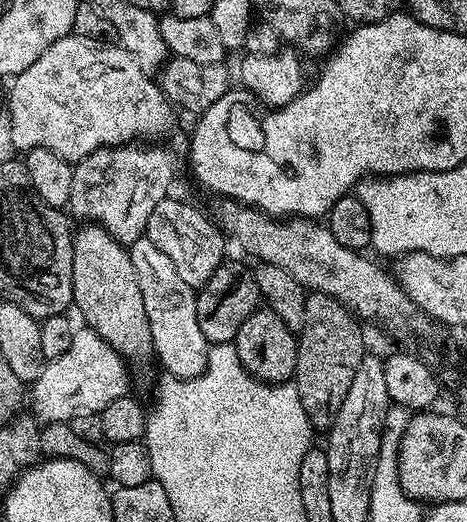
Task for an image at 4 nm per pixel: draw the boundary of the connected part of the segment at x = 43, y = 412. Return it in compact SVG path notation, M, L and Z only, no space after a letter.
M76 330L73 345L61 357L44 362L41 377L29 387L29 411L40 424L65 423L83 412L101 412L109 401L128 394L131 388L129 364L97 333Z

